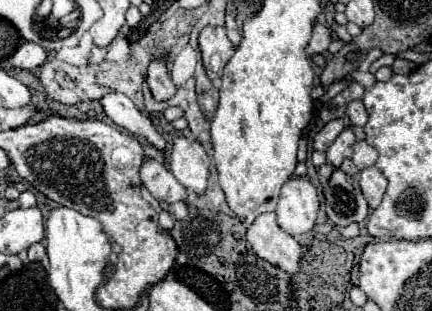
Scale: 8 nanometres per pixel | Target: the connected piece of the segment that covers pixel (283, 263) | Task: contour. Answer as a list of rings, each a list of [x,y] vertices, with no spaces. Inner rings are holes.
[[[262,213],[250,225],[246,239],[260,259],[280,267],[290,277],[300,273],[300,263],[308,249],[278,227],[274,213]]]

